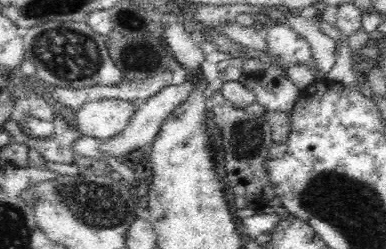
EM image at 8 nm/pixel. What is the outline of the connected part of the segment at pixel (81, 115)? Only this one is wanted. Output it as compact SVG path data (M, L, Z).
M114 99L86 102L76 109L76 129L83 136L92 136L100 141L119 134L133 118L137 106L131 101Z

